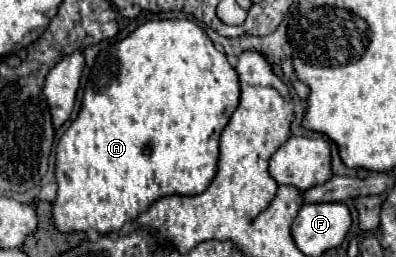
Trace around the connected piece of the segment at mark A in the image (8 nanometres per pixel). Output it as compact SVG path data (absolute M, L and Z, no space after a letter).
M190 19L148 21L126 39L100 51L96 67L90 69L80 113L56 147L58 195L52 203L56 229L60 233L86 229L102 235L116 233L160 197L202 193L216 175L218 139L238 107L238 99L238 73Z

